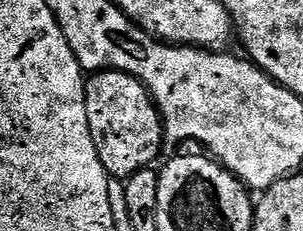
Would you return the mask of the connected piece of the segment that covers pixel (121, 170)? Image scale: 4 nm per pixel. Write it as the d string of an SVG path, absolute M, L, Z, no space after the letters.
M106 68L104 72L92 73L86 79L85 101L91 138L105 172L112 179L125 182L135 173L145 168L152 169L158 163L157 155L161 152L161 143L167 140L167 133L143 81L126 72Z

